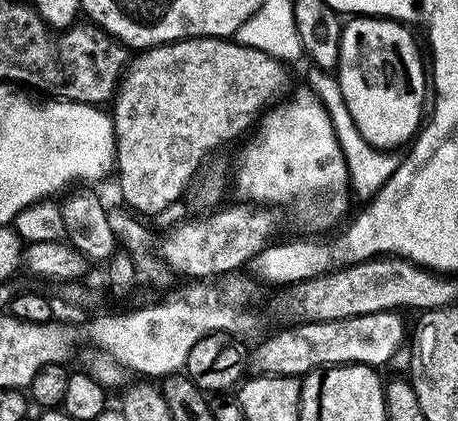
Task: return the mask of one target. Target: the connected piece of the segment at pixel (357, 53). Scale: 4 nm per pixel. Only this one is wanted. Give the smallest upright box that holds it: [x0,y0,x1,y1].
[338,17,430,152]

